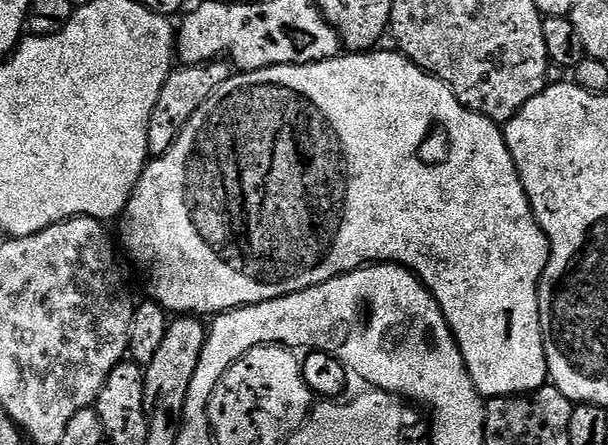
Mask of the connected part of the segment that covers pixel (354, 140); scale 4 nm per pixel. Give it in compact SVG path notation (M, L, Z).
M379 49L377 52L350 52L345 55L347 58L345 56L327 58L324 62L313 62L307 66L273 66L263 70L231 73L230 78L218 85L208 96L208 100L204 100L204 104L200 104L200 108L196 108L192 120L188 120L188 124L180 132L180 136L172 144L172 148L168 148L168 152L157 155L153 160L147 161L146 168L132 192L129 204L120 215L120 223L122 222L121 249L123 251L126 249L130 253L131 260L146 273L146 282L150 285L149 297L157 302L163 310L174 316L203 316L202 314L217 316L226 313L228 310L238 310L241 306L255 306L261 302L276 300L280 296L288 296L301 290L307 290L316 284L324 284L328 280L338 278L342 274L360 270L363 266L371 264L397 264L403 266L405 270L415 274L429 288L431 296L434 297L436 304L444 312L446 322L450 326L451 332L454 333L454 339L458 342L462 359L466 361L472 384L478 389L483 399L508 398L512 394L531 394L533 390L538 390L540 387L547 385L550 376L548 360L544 352L544 336L540 328L540 300L538 299L538 285L542 279L544 268L550 259L550 239L546 237L532 212L530 201L524 192L524 184L520 180L518 169L512 160L512 152L508 152L503 127L495 122L493 118L486 118L483 114L477 114L476 111L469 110L464 104L460 104L460 100L451 92L445 82L441 82L439 78L435 78L432 74L427 74L426 71L421 70L418 65L404 57L403 54L399 54L393 49L390 49L391 51L381 50Z

